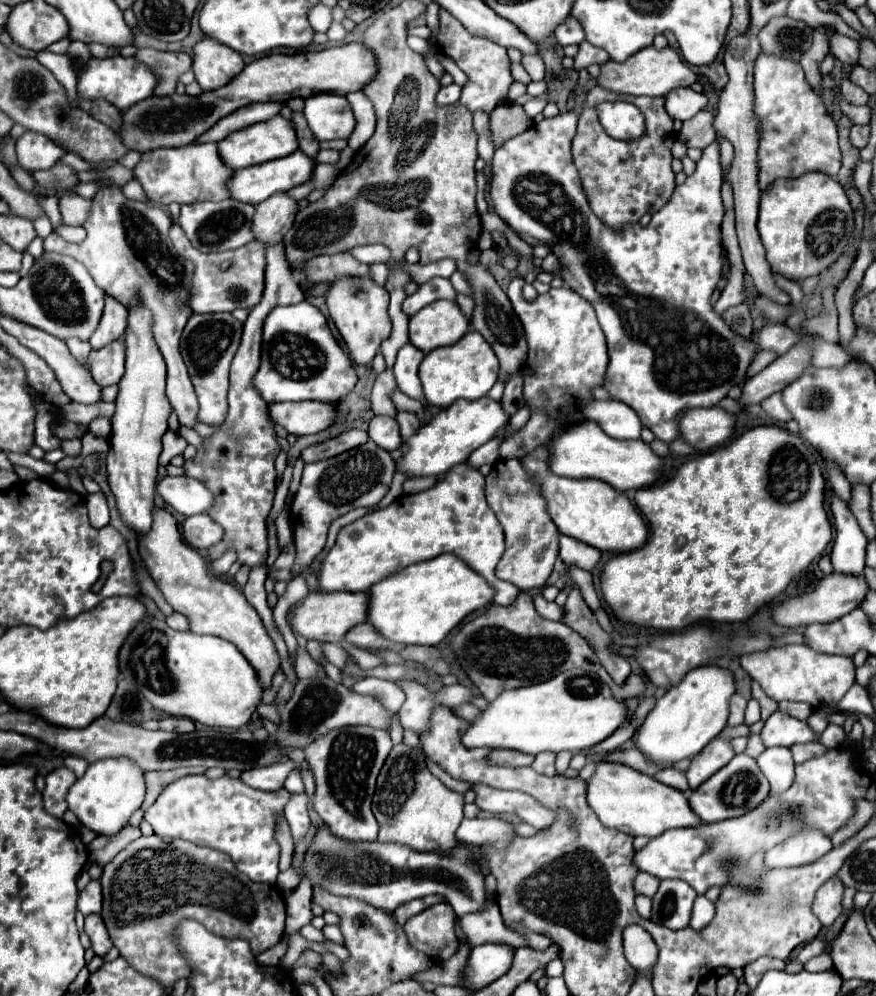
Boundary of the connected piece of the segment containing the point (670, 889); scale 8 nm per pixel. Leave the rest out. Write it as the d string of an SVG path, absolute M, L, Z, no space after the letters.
M662 880L656 896L652 898L652 922L670 930L686 928L692 914L696 890L684 880Z

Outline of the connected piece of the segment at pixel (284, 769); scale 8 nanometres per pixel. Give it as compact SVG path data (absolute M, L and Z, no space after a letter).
M284 760L280 764L272 764L272 766L264 766L264 768L252 768L240 774L240 780L252 788L260 788L260 790L280 790L284 786L286 776L290 774L290 770L296 768L296 762L292 760Z

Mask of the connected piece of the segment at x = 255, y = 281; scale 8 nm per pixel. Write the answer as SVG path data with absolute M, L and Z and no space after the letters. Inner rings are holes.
M174 224L170 228L170 240L178 254L194 264L194 276L192 276L192 286L190 286L190 308L196 314L214 314L214 312L232 312L236 308L254 308L264 290L264 244L258 240L252 240L250 244L228 250L228 252L218 252L218 254L204 254L196 250L190 240L186 238L184 230ZM222 260L232 260L230 270L220 270Z

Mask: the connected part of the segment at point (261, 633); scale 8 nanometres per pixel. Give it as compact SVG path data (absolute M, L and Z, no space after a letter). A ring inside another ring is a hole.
M166 510L154 512L152 530L138 538L138 550L146 570L162 590L166 602L188 618L190 630L194 634L212 634L232 642L256 670L260 686L264 690L270 688L276 670L280 670L280 654L272 638L266 634L258 612L232 582L212 576L208 562L182 540L176 520Z

